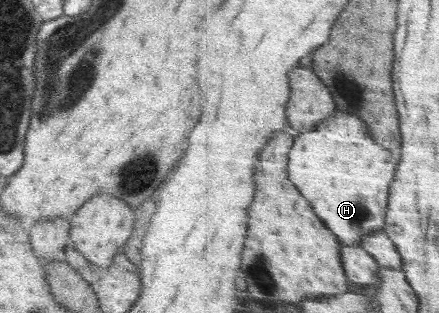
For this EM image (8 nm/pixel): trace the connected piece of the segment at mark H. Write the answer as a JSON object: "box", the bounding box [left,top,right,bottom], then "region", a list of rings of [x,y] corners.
{"box":[290,109,401,248],"region":[[[338,109],[332,118],[322,122],[317,128],[318,130],[302,134],[296,140],[294,152],[290,154],[292,182],[302,190],[302,194],[306,194],[306,198],[310,198],[310,202],[314,202],[318,214],[324,218],[330,230],[334,230],[342,238],[344,244],[360,248],[366,237],[386,228],[390,193],[394,185],[392,182],[396,182],[396,168],[398,169],[401,157],[378,143],[369,125],[357,114],[348,114],[348,111]]]}

